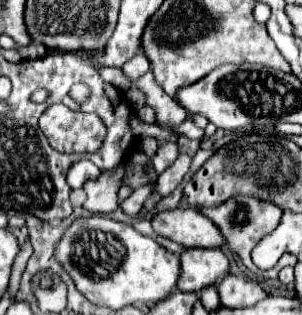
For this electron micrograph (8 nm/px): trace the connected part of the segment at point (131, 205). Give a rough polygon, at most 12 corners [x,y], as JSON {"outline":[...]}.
{"outline":[[148,187],[134,189],[132,195],[120,203],[128,217],[138,215],[144,199]]}

